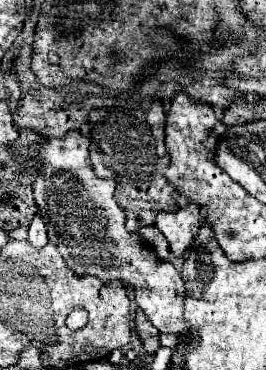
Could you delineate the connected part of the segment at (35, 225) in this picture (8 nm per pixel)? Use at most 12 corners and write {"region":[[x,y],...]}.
{"region":[[35,215],[29,227],[29,243],[45,247],[45,223]]}

